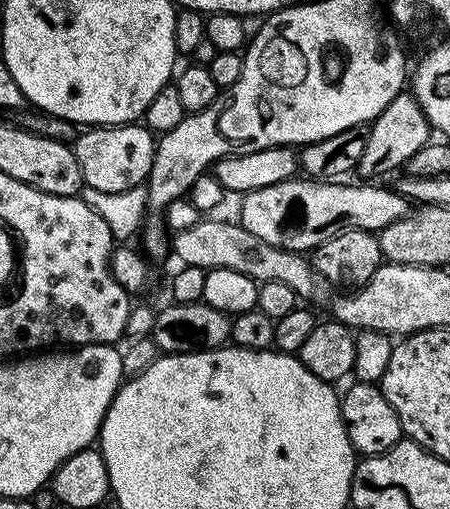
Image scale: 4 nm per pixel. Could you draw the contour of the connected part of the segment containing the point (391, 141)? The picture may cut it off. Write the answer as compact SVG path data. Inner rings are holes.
M412 93L399 94L368 128L363 145L363 157L359 157L356 174L365 178L362 180L377 181L380 180L377 179L380 175L389 175L392 171L400 172L407 160L419 153L419 149L426 147L429 142L431 128L419 101Z

